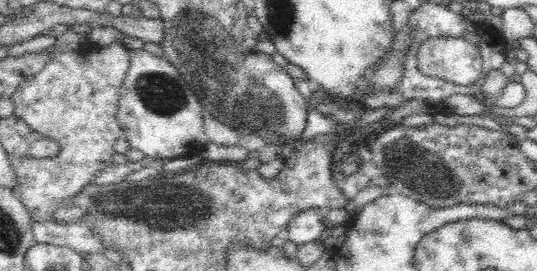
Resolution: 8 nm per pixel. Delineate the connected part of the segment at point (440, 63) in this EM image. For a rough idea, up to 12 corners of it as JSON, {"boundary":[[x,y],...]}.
{"boundary":[[463,38],[426,39],[421,73],[473,85],[482,72],[477,46]]}

